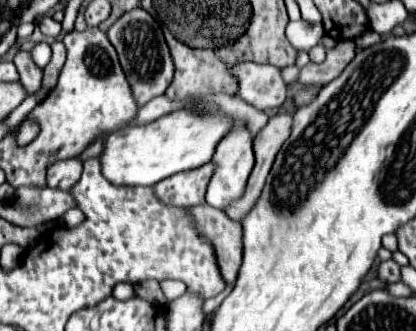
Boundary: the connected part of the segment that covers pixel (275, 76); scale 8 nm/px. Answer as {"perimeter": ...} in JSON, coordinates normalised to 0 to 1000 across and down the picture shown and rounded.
{"perimeter":[[[582,187],[563,205],[572,230],[572,284],[620,332],[673,326],[692,290],[692,254],[678,236],[678,211],[644,193]]]}

